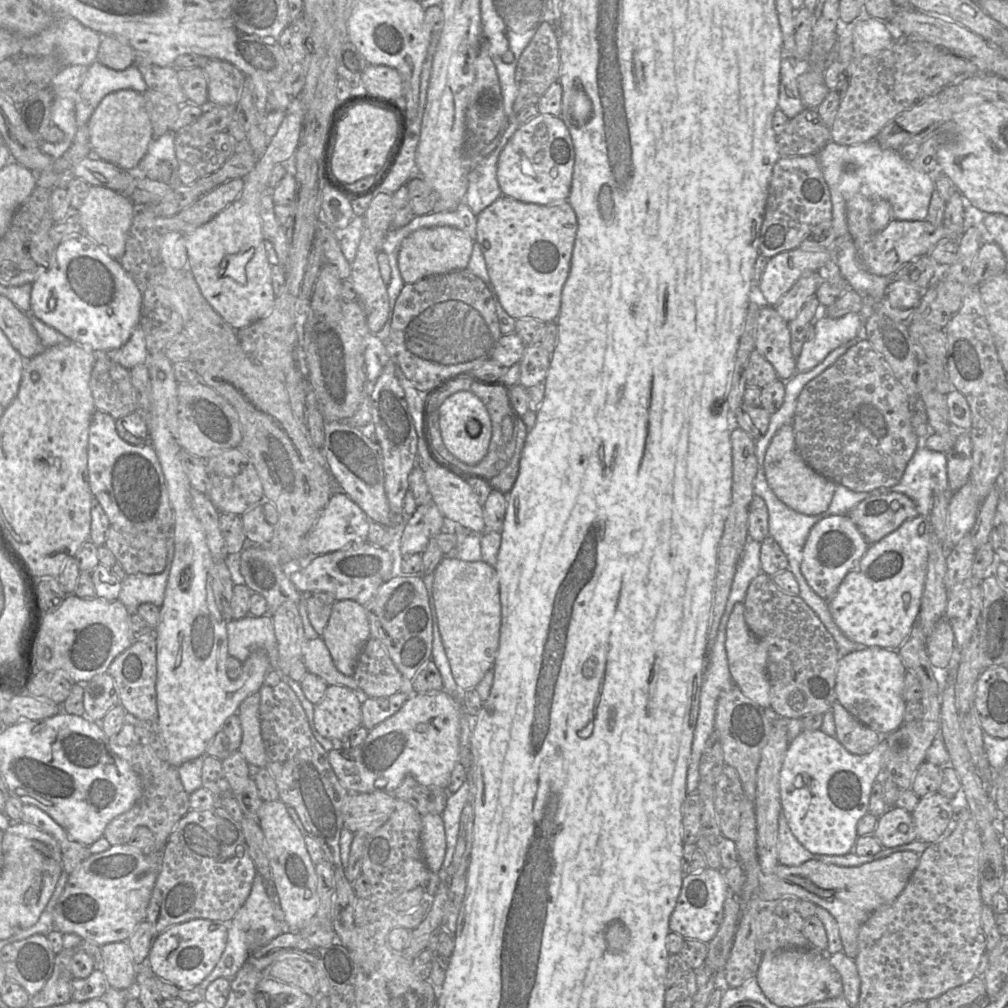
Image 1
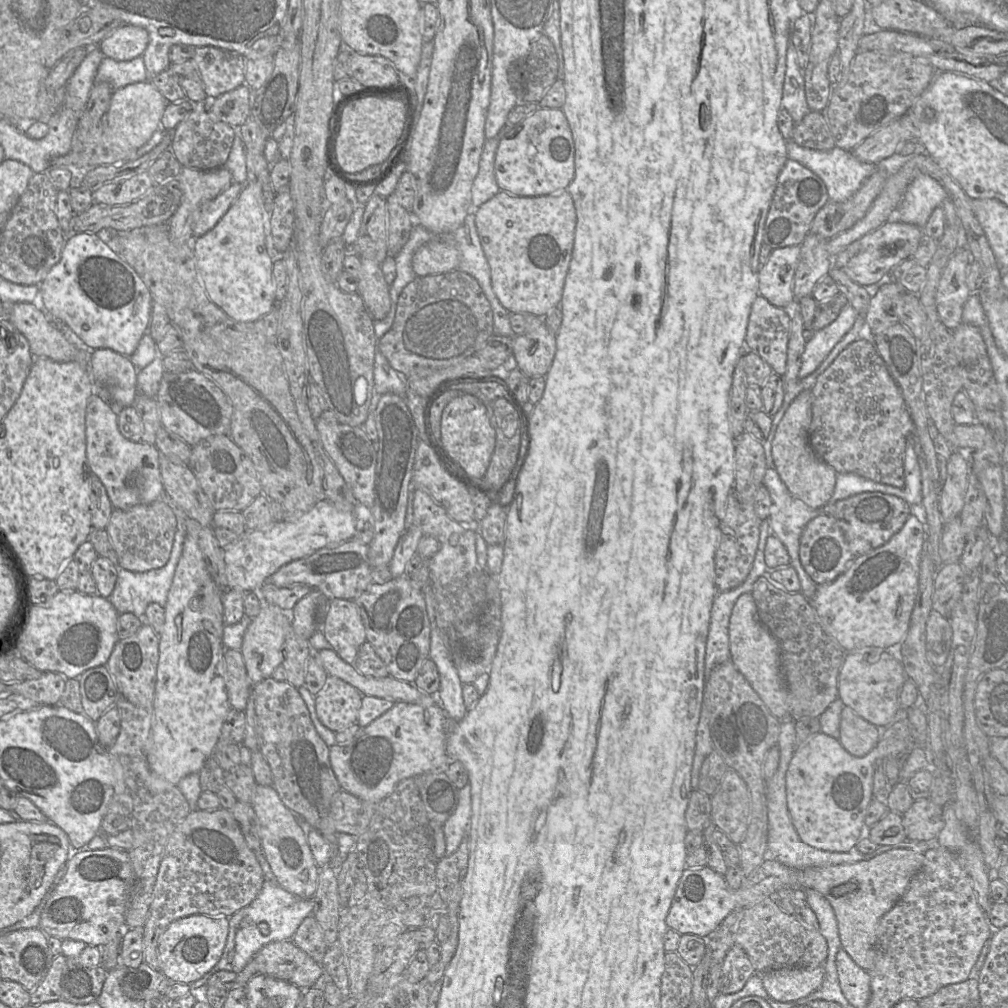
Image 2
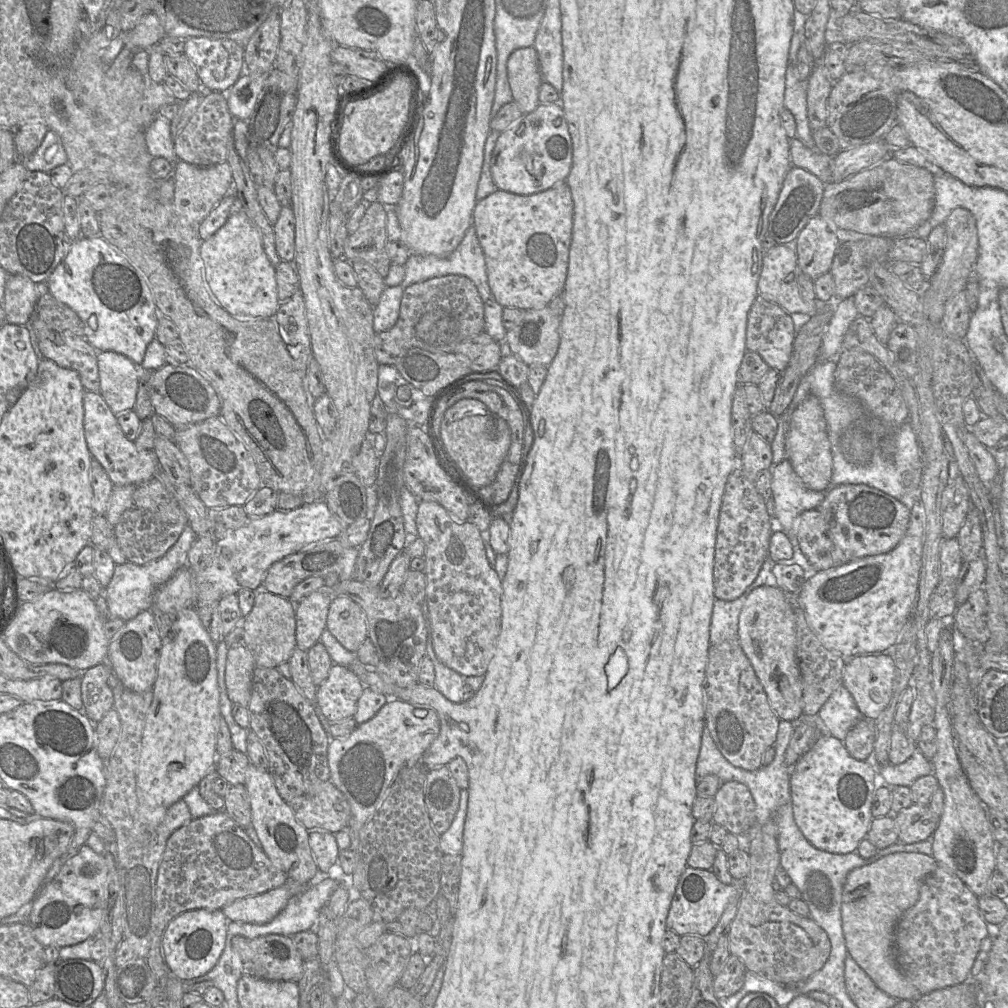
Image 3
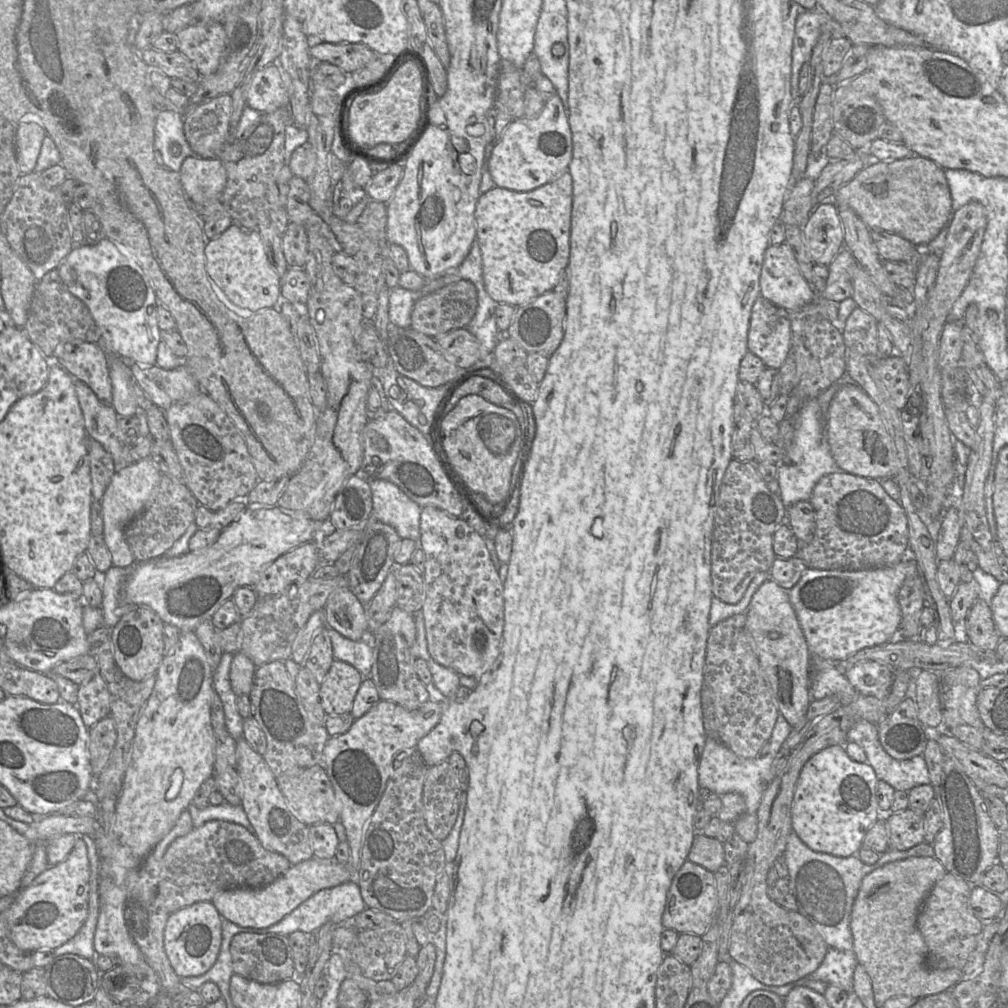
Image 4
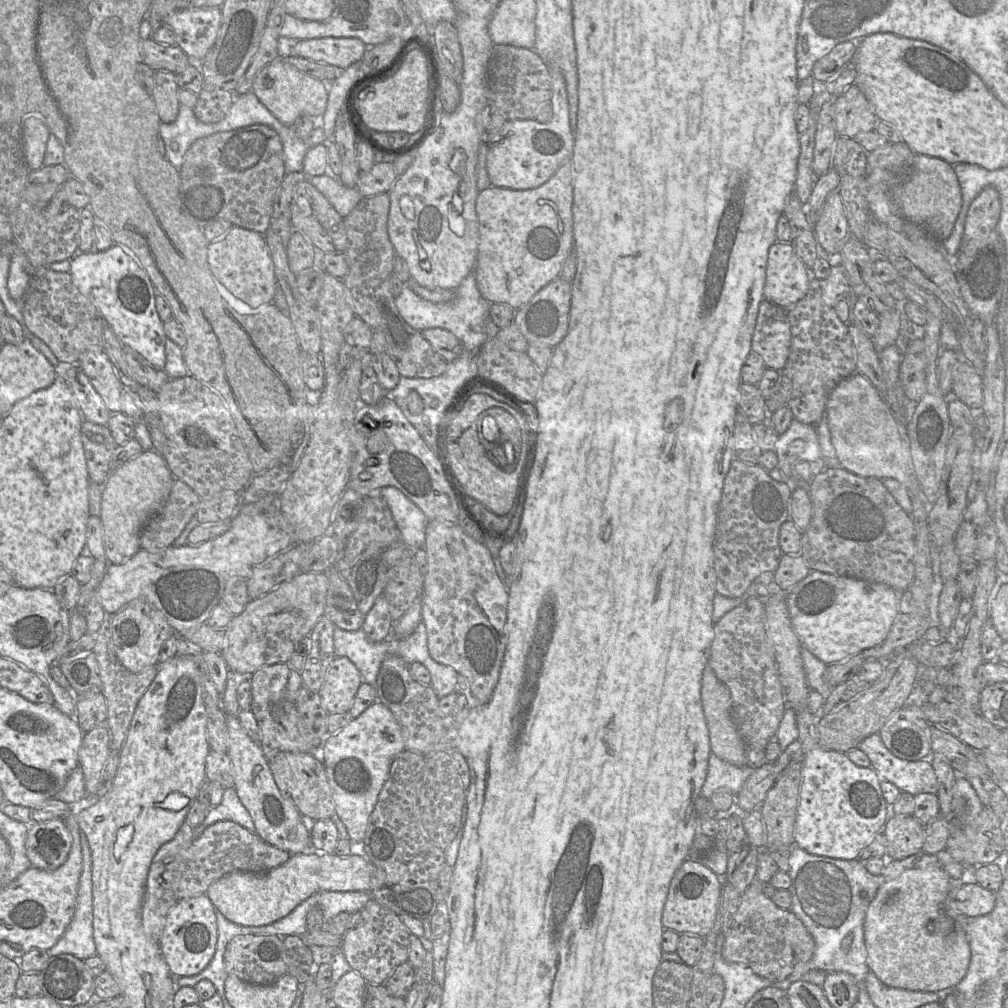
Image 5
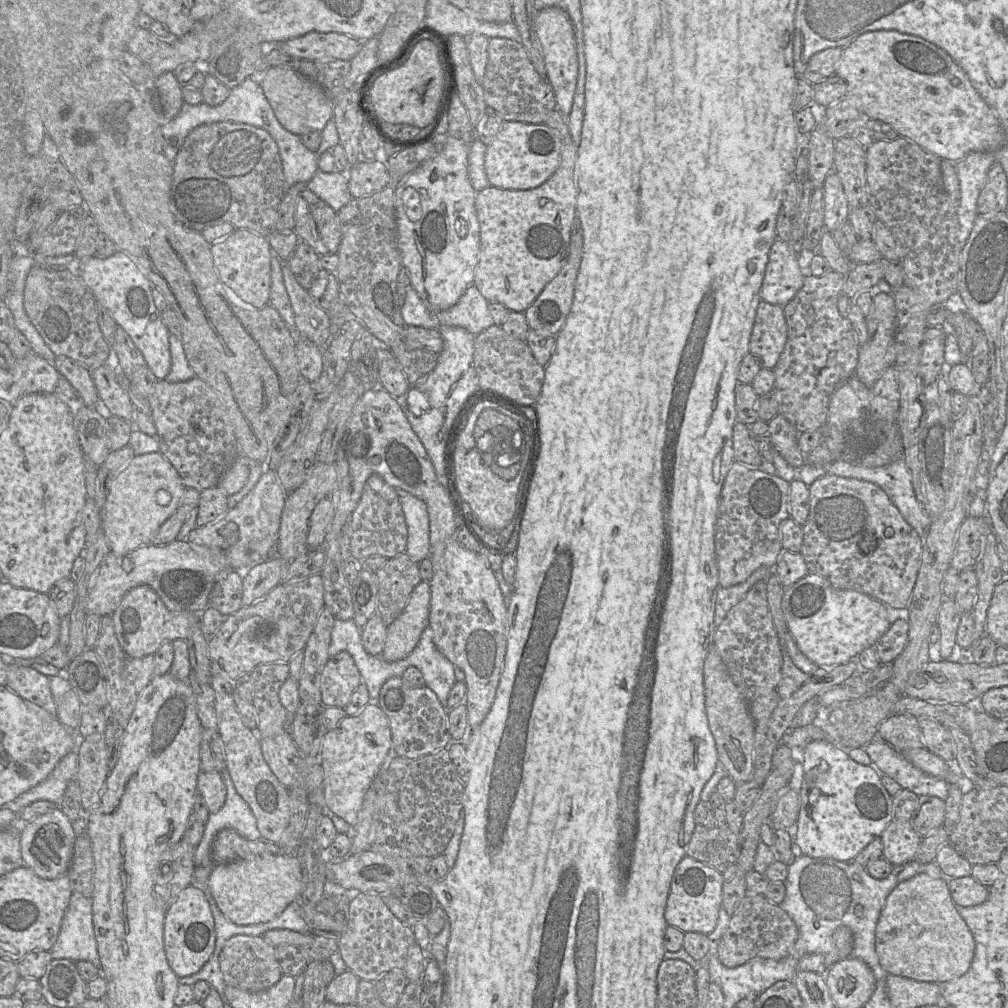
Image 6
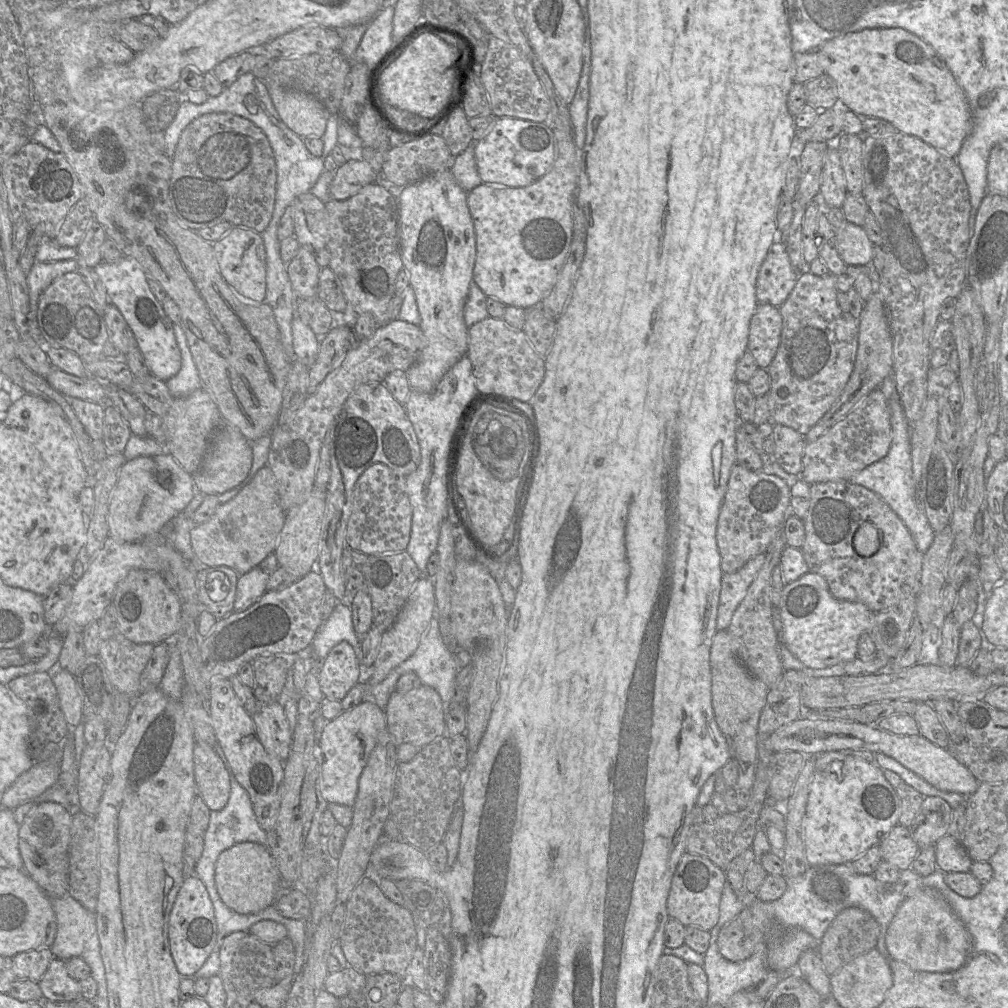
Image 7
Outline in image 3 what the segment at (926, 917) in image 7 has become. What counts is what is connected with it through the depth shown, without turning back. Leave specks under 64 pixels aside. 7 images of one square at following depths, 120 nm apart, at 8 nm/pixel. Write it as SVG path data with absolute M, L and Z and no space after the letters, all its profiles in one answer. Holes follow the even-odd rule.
M892 853L851 870L843 886L841 918L847 951L878 988L896 999L916 1001L922 995L897 965L893 937L899 919L917 902L924 879L937 866L932 855Z

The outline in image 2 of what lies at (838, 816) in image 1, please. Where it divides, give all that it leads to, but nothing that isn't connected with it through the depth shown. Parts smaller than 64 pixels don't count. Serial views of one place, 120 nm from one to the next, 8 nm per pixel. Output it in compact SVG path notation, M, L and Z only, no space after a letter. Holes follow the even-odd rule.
M900 709L897 720L882 730L876 745L862 757L848 753L840 741L819 731L798 743L786 772L786 798L789 815L800 837L807 845L824 851L848 852L855 849L860 838L867 833L864 824L866 809L873 799L873 777L879 762L888 757L901 757L914 746L906 710Z

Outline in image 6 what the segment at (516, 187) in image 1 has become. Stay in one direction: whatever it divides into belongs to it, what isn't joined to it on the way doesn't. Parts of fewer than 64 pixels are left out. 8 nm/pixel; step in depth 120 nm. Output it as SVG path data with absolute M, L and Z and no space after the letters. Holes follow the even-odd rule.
M559 7L533 11L532 26L539 42L548 80L555 98L555 108L567 118L570 113L578 75L575 35L567 13ZM503 121L494 140L486 147L484 168L490 185L502 189L527 190L540 186L556 170L561 157L562 135L544 123Z

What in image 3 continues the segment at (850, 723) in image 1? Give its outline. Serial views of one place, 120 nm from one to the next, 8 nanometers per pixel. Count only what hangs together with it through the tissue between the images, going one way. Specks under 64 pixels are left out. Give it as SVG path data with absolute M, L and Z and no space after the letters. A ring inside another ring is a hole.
M862 718L848 731L843 744L853 758L865 761L872 760L874 742L874 721Z

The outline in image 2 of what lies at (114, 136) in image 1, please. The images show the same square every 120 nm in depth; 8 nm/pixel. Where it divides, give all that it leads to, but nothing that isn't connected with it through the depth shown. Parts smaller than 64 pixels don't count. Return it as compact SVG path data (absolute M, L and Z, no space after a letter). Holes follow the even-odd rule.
M151 81L131 84L114 91L109 109L103 116L102 125L107 126L113 135L124 139L131 147L138 150L161 127L161 119L167 105L168 101Z

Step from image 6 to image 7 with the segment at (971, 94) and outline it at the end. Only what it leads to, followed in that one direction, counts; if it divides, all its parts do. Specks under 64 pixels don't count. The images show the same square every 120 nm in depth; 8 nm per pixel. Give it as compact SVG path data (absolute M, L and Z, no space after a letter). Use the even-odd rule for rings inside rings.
M873 28L848 33L846 35L831 39L823 43L819 51L821 51L827 59L825 74L830 76L835 82L839 98L839 106L842 106L842 108L848 108L857 115L884 119L890 122L897 129L897 131L921 139L947 157L955 158L958 155L964 141L971 133L972 115L963 90L947 67L945 61L938 55L931 45L903 28Z

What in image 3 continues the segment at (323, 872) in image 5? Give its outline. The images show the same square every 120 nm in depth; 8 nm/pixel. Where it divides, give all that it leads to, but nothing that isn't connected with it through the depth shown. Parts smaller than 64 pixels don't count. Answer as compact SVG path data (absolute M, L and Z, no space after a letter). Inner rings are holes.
M288 879L283 885L265 893L235 900L221 910L234 922L265 924L274 919L291 897L303 892L308 884Z

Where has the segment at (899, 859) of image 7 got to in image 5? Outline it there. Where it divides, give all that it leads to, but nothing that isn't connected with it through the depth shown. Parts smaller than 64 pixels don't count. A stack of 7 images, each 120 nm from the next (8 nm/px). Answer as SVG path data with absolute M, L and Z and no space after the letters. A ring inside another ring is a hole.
M890 815L882 833L886 838L886 857L903 859L922 851L925 826L913 815Z

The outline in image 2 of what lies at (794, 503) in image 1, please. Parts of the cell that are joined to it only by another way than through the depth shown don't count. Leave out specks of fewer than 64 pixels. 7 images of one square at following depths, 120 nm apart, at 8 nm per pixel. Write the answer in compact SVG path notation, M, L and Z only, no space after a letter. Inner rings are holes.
M811 390L800 392L790 403L777 425L772 440L773 465L789 492L810 508L819 508L831 498L837 473L819 459L808 440L811 422Z

